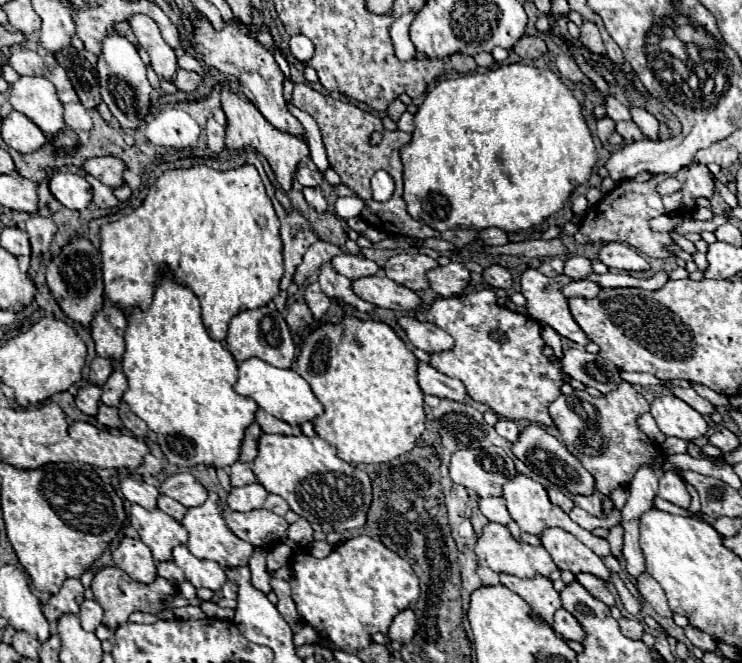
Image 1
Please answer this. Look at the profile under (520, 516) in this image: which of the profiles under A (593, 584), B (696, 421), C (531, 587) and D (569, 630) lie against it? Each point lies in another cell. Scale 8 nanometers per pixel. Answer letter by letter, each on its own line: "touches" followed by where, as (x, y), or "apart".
A: apart
B: apart
C: apart
D: apart

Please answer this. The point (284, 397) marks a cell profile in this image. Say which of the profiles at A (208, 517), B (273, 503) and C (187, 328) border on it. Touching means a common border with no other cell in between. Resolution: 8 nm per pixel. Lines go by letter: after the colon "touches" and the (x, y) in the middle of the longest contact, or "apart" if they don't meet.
A: apart
B: apart
C: touches (246, 397)

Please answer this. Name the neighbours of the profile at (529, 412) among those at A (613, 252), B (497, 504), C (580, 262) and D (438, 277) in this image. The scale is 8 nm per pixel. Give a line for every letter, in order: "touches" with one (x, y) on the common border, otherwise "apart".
A: apart
B: apart
C: apart
D: touches (452, 295)

